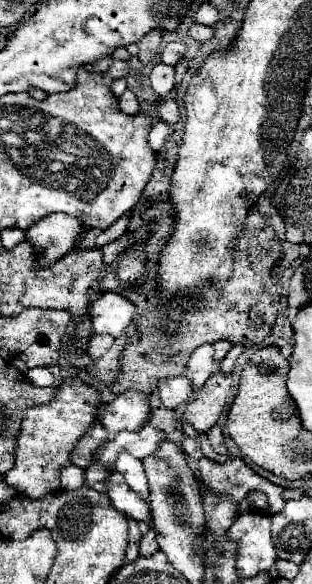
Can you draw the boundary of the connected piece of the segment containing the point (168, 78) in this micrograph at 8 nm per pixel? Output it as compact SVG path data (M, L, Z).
M157 63L151 71L151 87L157 95L167 97L175 85L175 67L167 63Z

